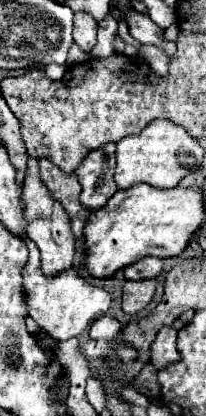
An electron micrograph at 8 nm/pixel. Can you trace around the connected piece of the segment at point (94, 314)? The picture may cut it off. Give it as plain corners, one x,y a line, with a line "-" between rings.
24,236
23,240
30,249
30,259
24,269
24,293
26,293
30,317
40,325
40,329
50,333
58,341
66,341
82,335
84,331
88,331
92,321
96,321
108,311
110,295
104,289
90,285
84,277
76,273
76,269
62,271
62,275
56,275
54,279
48,281
40,271
40,255
36,251
36,245
27,236

